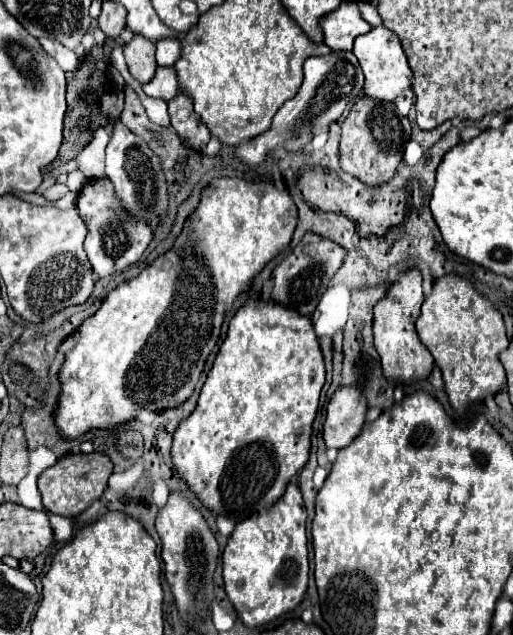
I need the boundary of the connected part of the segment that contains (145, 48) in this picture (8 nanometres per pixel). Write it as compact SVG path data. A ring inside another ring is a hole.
M135 34L133 40L123 46L123 50L131 76L141 84L149 82L157 70L155 42L147 42L147 38L139 38L139 34Z

